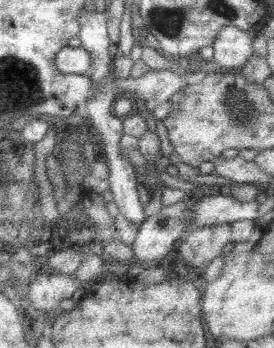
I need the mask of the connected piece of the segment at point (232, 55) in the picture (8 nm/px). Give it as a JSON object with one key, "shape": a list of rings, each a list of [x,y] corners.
{"shape":[[[231,25],[221,27],[212,42],[211,62],[224,72],[236,72],[253,54],[253,38],[244,31]]]}

